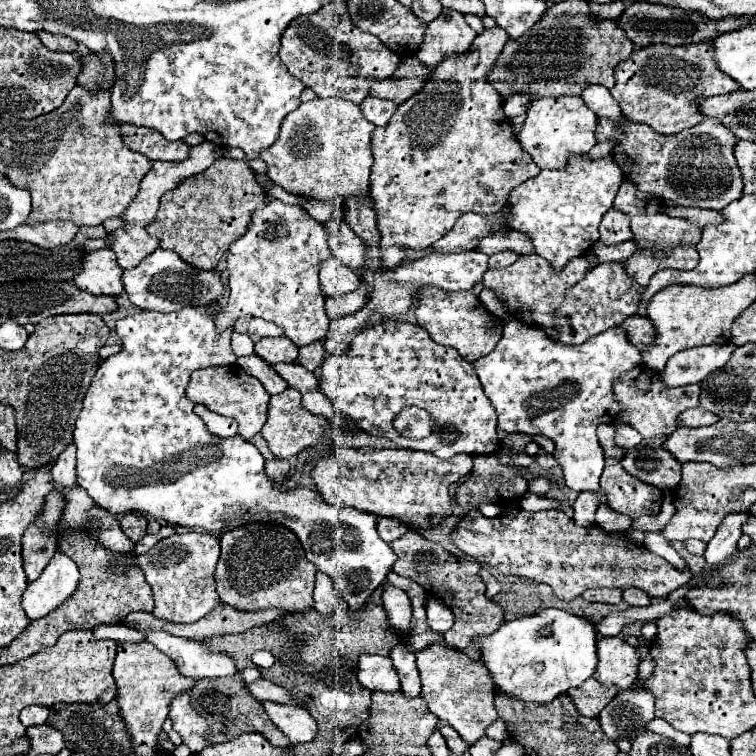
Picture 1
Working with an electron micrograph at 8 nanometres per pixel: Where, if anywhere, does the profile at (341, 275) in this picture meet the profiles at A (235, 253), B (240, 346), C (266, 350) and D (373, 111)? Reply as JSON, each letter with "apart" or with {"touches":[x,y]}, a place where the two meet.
{"A":{"touches":[318,276]},"B":"apart","C":"apart","D":"apart"}

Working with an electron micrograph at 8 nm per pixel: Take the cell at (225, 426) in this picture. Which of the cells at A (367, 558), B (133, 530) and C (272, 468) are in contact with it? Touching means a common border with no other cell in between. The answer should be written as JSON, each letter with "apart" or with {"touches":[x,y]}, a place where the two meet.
{"A":{"touches":[207,427]},"B":"apart","C":"apart"}

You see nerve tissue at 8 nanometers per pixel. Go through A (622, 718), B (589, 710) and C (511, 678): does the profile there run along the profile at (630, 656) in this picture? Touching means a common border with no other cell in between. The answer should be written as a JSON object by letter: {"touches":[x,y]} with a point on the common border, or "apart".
{"A":{"touches":[627,688]},"B":{"touches":[605,684]},"C":{"touches":[596,655]}}

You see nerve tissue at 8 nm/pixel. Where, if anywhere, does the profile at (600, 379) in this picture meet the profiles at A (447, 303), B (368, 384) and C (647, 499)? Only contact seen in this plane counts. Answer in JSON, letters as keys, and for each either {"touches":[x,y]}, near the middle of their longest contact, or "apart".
{"A":{"touches":[495,345]},"B":{"touches":[485,395]},"C":{"touches":[601,487]}}

